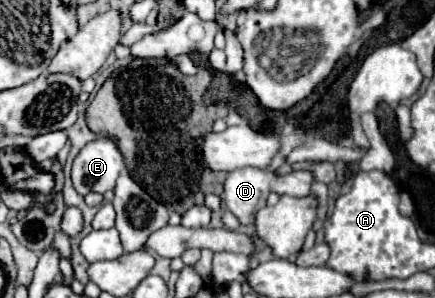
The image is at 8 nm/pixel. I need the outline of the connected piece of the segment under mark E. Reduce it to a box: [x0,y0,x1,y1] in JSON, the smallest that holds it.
[72,137,124,195]

